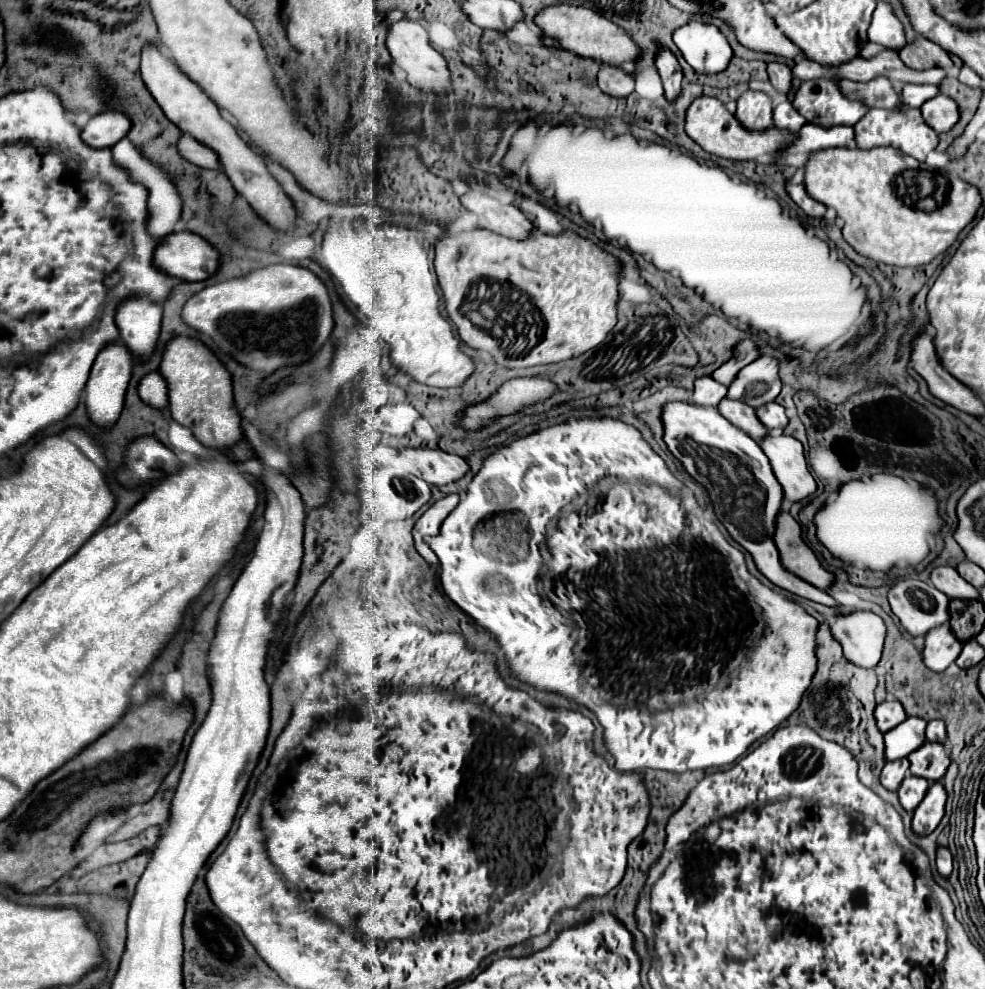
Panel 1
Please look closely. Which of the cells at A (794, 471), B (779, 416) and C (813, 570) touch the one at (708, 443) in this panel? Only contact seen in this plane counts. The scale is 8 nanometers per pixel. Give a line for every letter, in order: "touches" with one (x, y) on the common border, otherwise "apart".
A: touches (771, 466)
B: apart
C: touches (783, 564)

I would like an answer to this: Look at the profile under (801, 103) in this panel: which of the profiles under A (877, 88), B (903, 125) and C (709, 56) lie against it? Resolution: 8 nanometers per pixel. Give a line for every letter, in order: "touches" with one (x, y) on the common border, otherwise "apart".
A: touches (849, 97)
B: touches (861, 117)
C: apart

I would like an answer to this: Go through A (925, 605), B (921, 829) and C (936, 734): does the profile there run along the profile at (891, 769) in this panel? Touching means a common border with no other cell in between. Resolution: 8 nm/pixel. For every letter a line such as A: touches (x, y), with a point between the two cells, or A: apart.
A: apart
B: apart
C: apart

